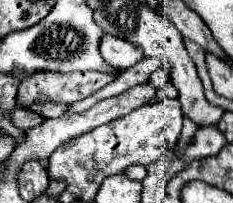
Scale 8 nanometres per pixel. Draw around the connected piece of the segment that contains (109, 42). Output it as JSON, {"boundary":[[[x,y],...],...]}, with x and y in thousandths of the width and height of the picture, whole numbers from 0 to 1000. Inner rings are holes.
{"boundary":[[[446,182],[438,212],[429,212],[429,261],[446,281],[455,310],[506,330],[506,340],[558,340],[567,320],[584,320],[618,261],[609,261],[609,232],[601,222],[575,222],[541,192],[515,192],[515,182]]]}

